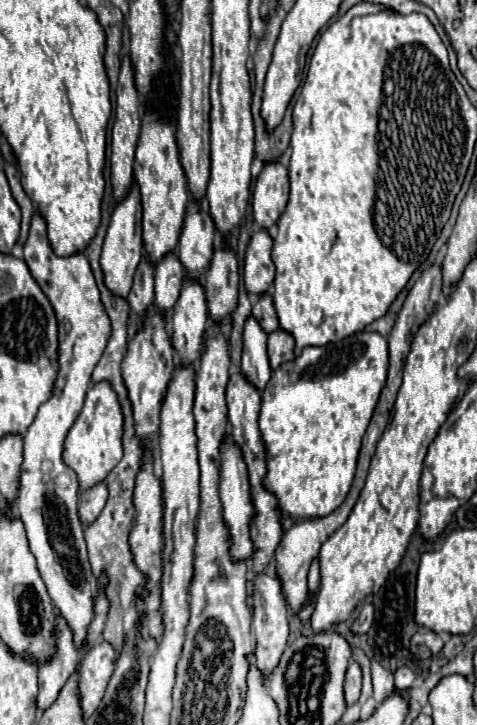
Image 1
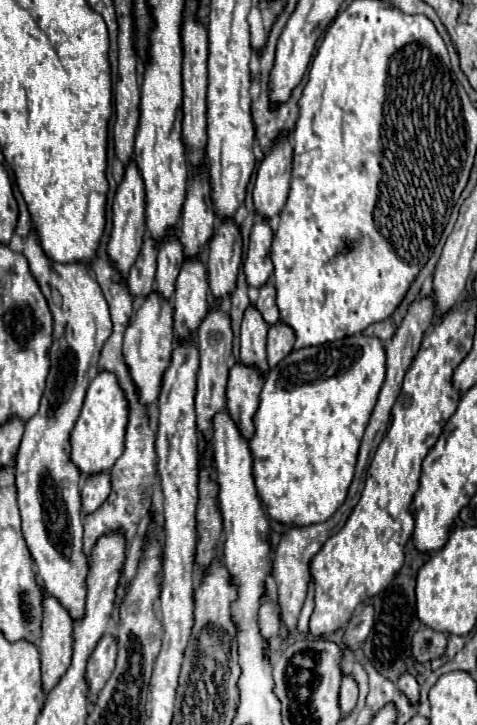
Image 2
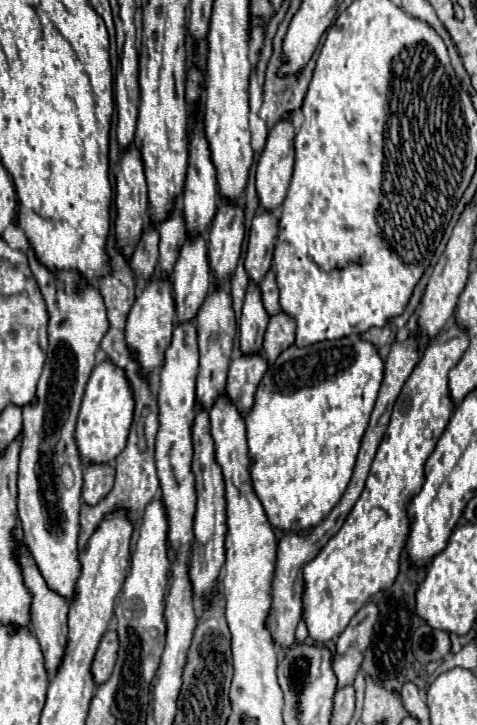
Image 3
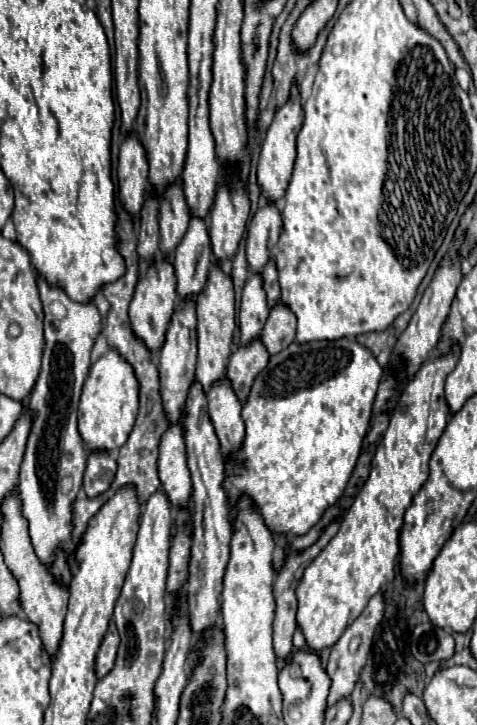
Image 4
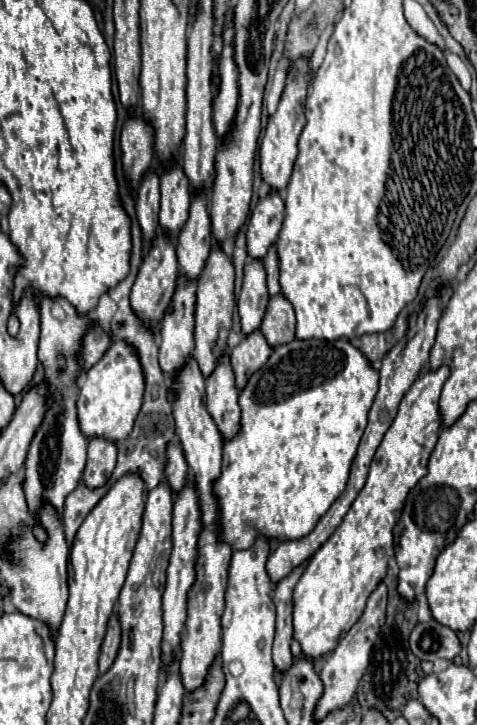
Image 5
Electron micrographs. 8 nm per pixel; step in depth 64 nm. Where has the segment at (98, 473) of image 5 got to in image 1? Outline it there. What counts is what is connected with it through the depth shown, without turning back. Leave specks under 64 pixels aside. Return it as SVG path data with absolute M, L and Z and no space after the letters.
M100 482L94 488L80 494L78 516L84 526L88 526L88 524L92 524L92 520L96 520L96 516L102 512L102 508L106 504L106 498L108 498L108 490L106 490L104 482Z

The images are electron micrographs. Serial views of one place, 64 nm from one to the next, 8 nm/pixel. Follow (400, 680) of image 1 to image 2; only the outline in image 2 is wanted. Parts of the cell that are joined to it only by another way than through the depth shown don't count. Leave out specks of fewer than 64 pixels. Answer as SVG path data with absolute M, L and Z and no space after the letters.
M404 672L398 678L398 688L408 696L408 700L418 702L418 682L416 682L416 678L410 672Z

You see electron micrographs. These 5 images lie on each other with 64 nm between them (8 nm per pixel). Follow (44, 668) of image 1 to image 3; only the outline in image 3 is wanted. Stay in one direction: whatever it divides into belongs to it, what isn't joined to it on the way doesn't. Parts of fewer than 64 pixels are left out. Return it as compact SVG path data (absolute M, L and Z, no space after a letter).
M22 546L18 550L18 558L20 558L20 566L22 566L24 584L34 596L34 600L32 600L32 630L34 630L34 636L38 638L38 642L40 642L48 678L52 678L52 676L56 676L56 672L58 672L58 668L64 660L64 652L66 652L66 644L68 644L68 608L70 608L70 604L68 604L66 598L58 596L56 592L52 592L46 586L46 582L44 582L42 574L38 572L34 560L28 556L26 546Z

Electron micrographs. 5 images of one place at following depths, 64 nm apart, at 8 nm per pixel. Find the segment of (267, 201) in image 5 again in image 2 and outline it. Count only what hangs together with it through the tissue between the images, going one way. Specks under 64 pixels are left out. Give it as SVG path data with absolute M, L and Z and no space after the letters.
M258 220L250 234L250 244L244 260L244 274L248 286L262 288L272 278L272 260L270 260L270 244L272 244L272 228L268 220Z

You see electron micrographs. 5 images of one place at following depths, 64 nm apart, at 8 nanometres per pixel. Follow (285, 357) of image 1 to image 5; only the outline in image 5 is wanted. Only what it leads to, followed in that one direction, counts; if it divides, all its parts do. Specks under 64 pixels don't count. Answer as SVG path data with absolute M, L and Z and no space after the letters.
M282 294L270 298L260 330L264 332L264 338L272 348L280 344L288 344L296 338L294 336L296 316L292 312L292 304L288 304L288 300Z

